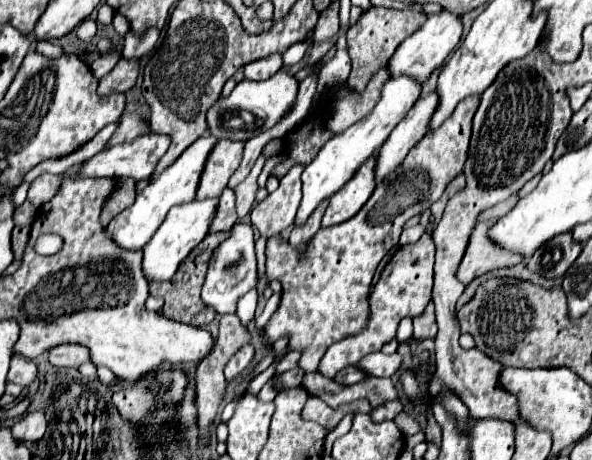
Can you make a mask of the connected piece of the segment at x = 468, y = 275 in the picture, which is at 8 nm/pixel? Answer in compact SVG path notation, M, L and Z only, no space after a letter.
M484 221L478 223L476 229L470 235L466 253L458 265L456 271L456 279L462 285L472 283L472 279L500 269L500 267L514 267L520 263L520 257L516 257L514 253L504 253L504 249L496 249L496 245L492 245L492 241L488 241L488 229L494 221Z

